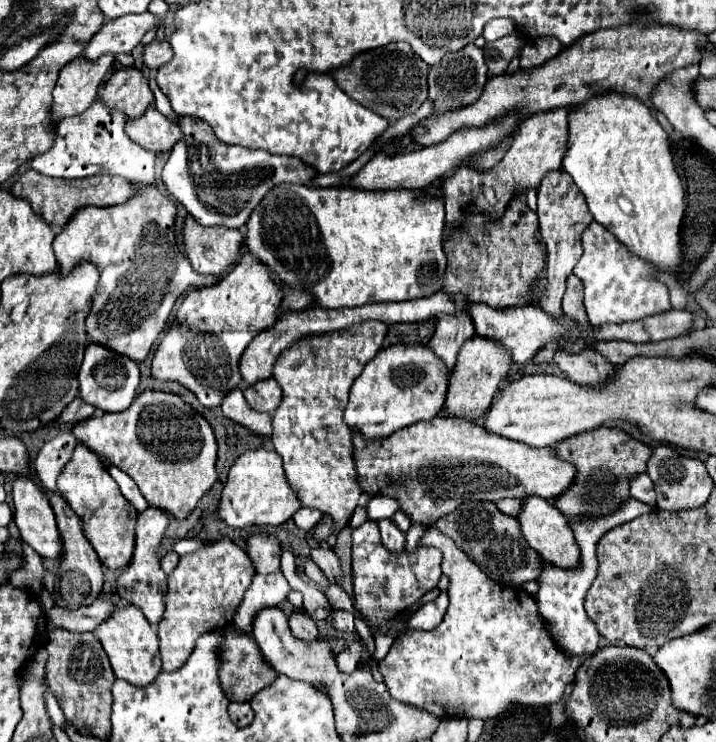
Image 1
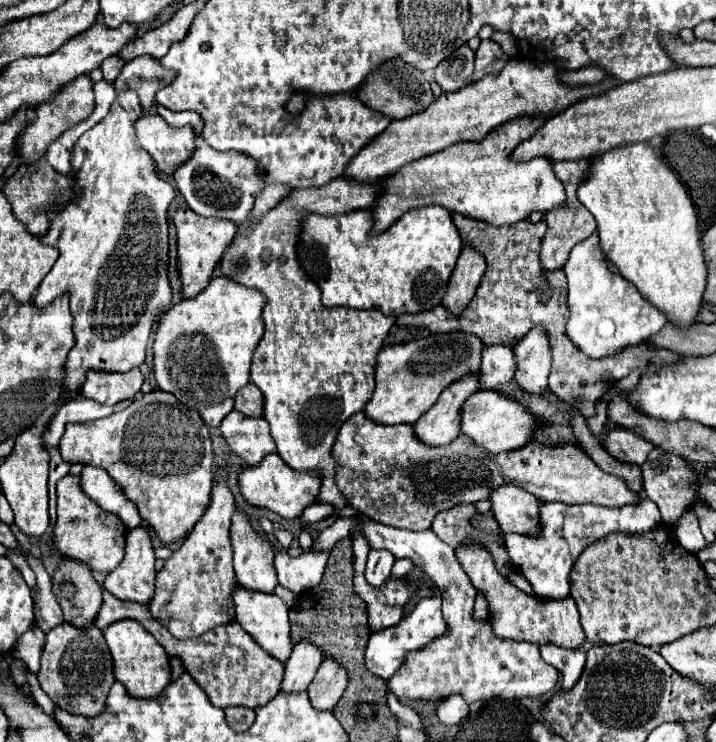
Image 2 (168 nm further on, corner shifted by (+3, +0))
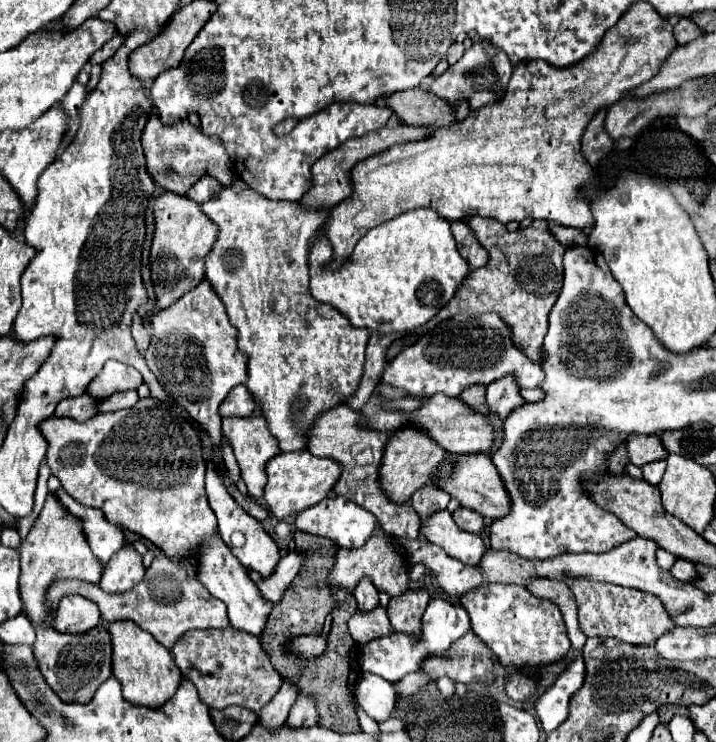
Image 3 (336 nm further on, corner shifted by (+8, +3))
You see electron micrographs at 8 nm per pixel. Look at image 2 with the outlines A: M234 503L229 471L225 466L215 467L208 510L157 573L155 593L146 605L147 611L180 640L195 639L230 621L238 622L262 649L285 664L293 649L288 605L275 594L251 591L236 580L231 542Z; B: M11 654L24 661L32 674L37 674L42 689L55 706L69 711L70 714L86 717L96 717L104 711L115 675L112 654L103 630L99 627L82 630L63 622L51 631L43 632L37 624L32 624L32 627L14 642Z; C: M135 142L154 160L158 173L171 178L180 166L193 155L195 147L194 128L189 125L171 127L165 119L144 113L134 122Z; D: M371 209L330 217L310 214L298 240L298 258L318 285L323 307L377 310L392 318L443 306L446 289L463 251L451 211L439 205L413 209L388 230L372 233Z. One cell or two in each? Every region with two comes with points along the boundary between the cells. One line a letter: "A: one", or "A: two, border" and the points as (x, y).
A: two, border (237, 584), (230, 592), (235, 620)
B: two, border (45, 632), (41, 653), (38, 673)
C: one
D: one

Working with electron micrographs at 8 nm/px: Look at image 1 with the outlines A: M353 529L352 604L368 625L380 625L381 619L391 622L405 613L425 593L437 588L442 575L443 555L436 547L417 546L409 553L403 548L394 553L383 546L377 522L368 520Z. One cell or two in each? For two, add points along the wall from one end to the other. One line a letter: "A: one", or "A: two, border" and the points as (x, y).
A: one

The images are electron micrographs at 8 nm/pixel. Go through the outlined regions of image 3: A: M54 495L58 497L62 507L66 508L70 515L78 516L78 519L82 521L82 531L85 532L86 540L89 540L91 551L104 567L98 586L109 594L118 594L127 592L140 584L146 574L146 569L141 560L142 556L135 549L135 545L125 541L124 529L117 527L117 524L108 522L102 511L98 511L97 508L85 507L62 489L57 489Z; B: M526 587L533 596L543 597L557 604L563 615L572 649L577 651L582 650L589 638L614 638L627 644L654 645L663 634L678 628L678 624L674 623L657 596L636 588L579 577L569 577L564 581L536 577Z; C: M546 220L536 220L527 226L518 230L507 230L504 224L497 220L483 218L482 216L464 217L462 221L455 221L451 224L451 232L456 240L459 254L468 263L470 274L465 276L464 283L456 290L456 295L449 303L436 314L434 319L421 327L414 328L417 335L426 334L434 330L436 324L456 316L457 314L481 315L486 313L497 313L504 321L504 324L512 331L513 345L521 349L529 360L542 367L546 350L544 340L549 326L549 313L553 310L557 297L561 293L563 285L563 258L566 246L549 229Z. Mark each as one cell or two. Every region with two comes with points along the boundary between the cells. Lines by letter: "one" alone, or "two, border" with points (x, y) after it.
A: two, border (125, 541), (110, 556), (104, 567)
B: two, border (564, 580), (574, 597), (578, 628), (588, 638)
C: two, border (462, 221), (469, 226), (478, 243), (488, 254), (488, 258), (483, 265), (470, 271)

